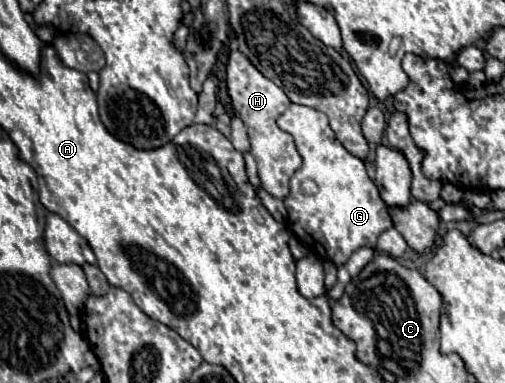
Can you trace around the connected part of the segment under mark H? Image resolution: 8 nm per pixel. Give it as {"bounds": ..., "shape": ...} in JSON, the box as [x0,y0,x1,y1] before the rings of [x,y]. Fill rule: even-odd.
{"bounds":[227,50,301,198],"shape":[[[233,50],[227,64],[227,90],[231,96],[231,104],[235,112],[247,126],[247,134],[251,140],[251,154],[257,160],[261,186],[275,198],[285,198],[289,194],[289,174],[293,174],[301,166],[301,156],[295,148],[293,136],[279,130],[277,118],[289,108],[287,94],[269,78],[265,78],[243,52]]]}

